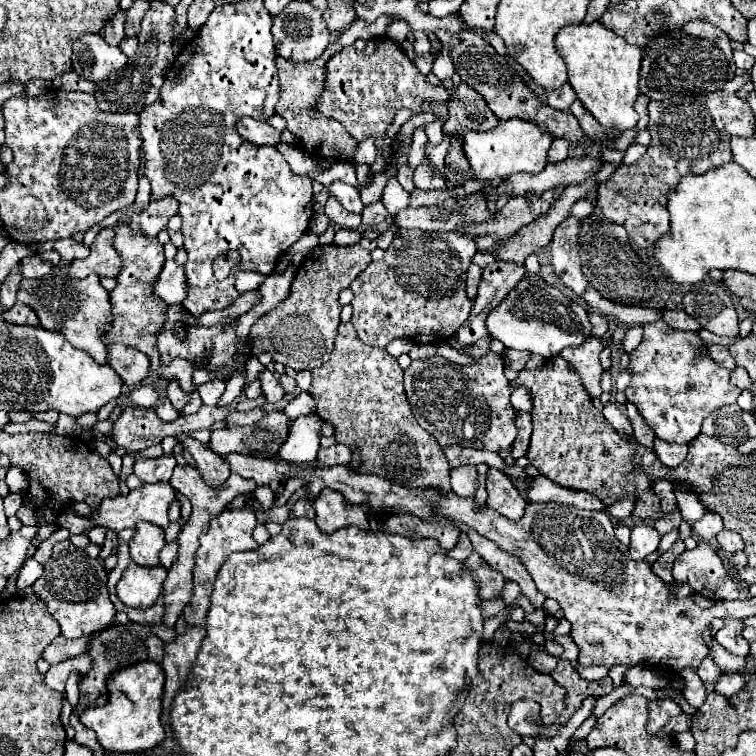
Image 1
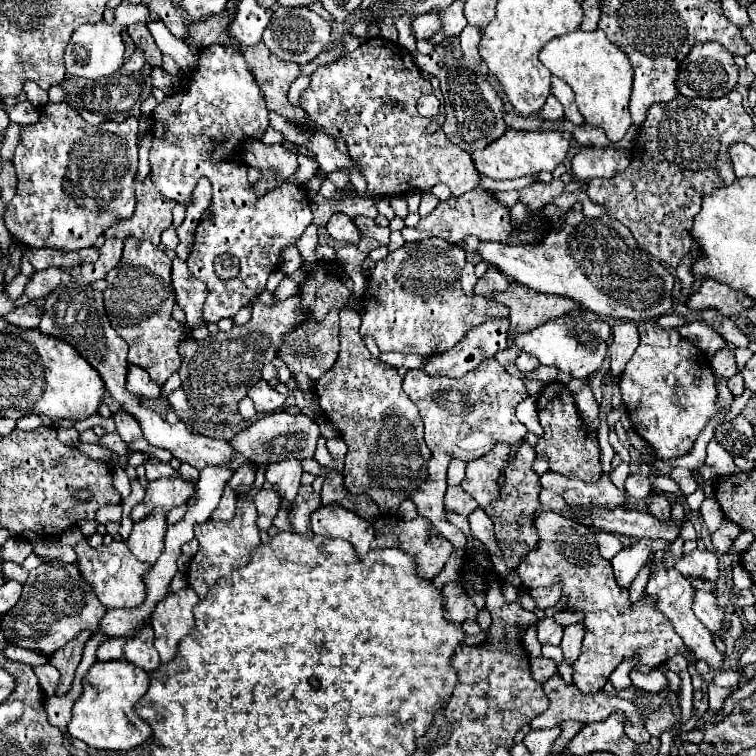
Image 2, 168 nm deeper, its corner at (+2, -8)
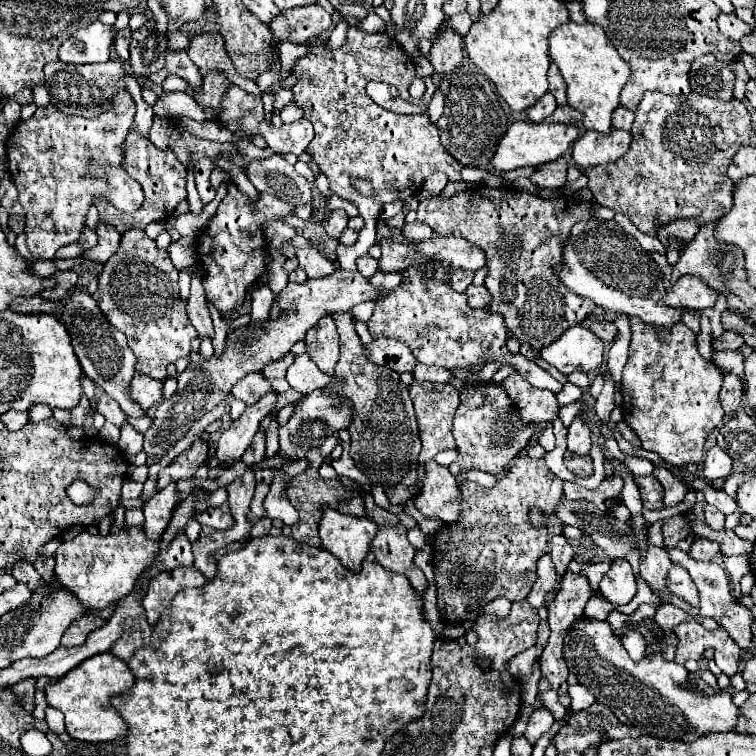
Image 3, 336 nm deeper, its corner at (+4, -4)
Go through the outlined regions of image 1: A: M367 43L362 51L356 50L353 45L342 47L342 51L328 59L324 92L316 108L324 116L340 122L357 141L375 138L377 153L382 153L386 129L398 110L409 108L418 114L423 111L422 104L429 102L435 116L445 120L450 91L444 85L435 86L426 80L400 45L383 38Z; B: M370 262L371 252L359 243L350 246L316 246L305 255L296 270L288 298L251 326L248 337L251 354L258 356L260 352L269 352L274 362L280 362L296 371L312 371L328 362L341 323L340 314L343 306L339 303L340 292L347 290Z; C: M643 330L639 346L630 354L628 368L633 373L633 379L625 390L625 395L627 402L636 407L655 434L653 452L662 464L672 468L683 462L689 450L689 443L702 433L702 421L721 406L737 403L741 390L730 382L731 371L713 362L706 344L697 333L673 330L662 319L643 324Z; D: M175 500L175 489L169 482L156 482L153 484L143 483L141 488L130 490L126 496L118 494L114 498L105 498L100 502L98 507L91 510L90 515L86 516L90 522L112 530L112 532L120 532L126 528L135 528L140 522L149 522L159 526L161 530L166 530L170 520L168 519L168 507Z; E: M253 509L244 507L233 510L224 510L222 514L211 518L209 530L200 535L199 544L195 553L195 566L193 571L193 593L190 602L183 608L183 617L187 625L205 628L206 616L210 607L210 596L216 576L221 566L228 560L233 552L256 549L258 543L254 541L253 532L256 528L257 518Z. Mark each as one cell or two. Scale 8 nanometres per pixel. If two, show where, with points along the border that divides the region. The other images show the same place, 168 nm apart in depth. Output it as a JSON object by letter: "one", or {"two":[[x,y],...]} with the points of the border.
{"A":"one","B":"one","C":{"two":[[655,437],[660,437],[665,441],[688,444]]},"D":"one","E":"one"}

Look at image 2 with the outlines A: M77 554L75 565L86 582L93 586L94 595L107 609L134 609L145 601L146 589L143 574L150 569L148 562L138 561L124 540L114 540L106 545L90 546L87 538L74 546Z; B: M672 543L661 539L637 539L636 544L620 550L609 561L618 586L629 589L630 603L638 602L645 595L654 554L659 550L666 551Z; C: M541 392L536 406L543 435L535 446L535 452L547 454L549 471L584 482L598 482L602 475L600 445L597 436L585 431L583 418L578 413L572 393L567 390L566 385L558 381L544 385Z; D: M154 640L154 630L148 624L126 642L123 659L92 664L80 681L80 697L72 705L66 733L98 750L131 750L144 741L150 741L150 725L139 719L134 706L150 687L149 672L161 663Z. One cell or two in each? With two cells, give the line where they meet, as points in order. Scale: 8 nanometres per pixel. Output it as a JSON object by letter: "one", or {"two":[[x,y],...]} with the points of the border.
{"A":"one","B":{"two":[[653,554],[647,558],[644,565],[629,584],[629,588]]},"C":"one","D":{"two":[[123,659],[125,658],[138,665],[148,673]]}}

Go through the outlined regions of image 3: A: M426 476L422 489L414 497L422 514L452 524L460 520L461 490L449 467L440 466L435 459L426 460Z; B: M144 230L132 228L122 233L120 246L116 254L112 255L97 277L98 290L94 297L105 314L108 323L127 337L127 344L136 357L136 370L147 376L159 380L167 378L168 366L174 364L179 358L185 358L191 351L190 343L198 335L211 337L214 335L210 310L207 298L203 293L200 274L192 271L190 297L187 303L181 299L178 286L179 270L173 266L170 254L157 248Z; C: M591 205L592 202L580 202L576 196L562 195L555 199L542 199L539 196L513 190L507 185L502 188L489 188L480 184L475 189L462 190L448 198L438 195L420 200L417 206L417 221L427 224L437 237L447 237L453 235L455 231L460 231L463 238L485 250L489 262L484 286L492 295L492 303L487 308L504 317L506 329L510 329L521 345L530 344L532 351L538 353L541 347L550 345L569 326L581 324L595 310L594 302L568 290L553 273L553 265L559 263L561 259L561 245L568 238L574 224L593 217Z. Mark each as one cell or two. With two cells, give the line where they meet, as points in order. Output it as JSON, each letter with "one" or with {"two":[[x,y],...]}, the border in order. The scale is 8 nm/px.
{"A":"one","B":{"two":[[186,303],[185,313],[187,318],[191,326],[199,334]]},"C":"one"}

